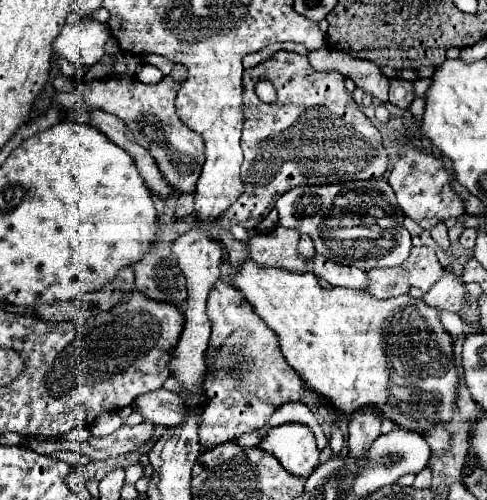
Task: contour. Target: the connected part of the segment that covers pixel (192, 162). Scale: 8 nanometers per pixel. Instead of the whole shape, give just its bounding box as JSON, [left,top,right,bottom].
[55,66,205,192]

